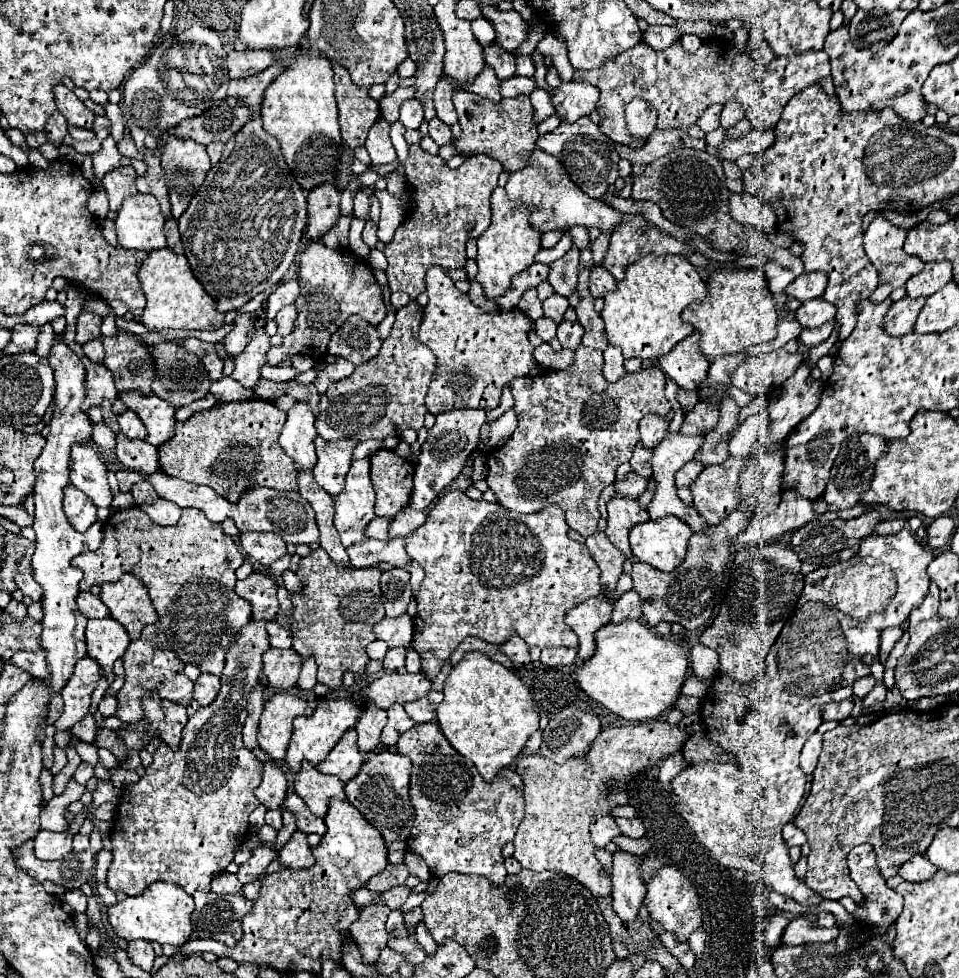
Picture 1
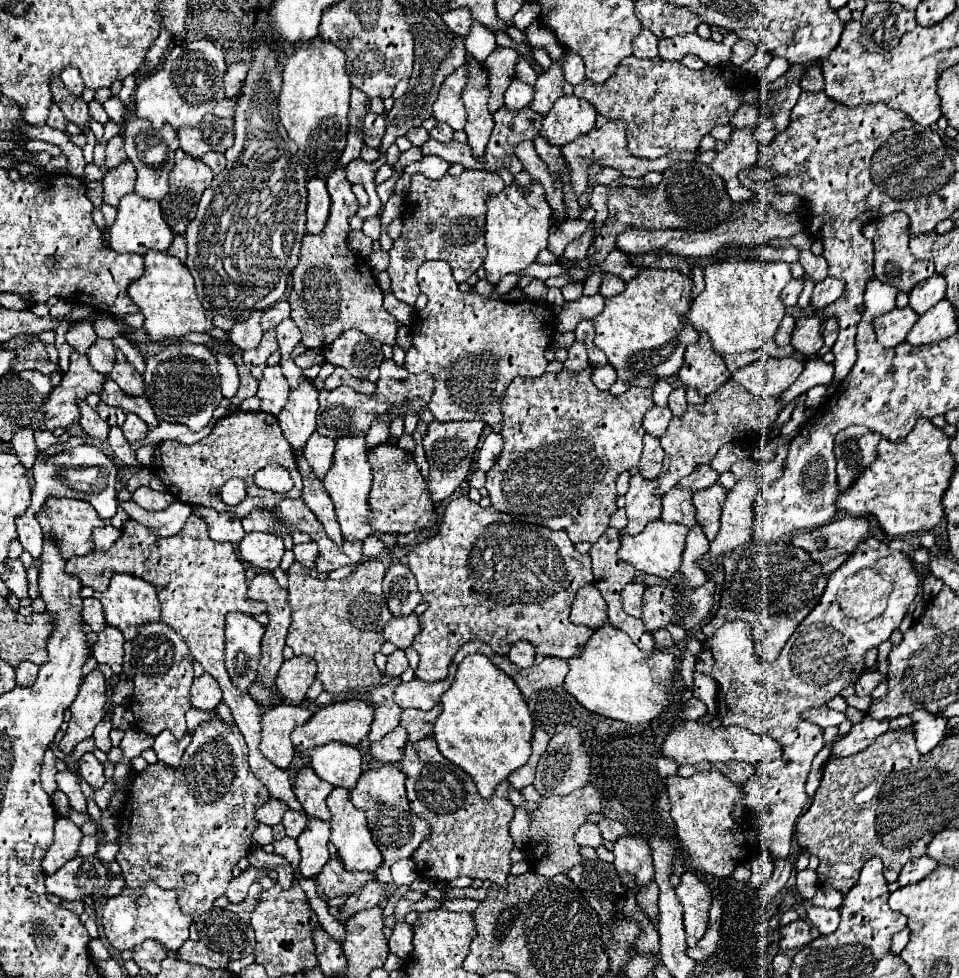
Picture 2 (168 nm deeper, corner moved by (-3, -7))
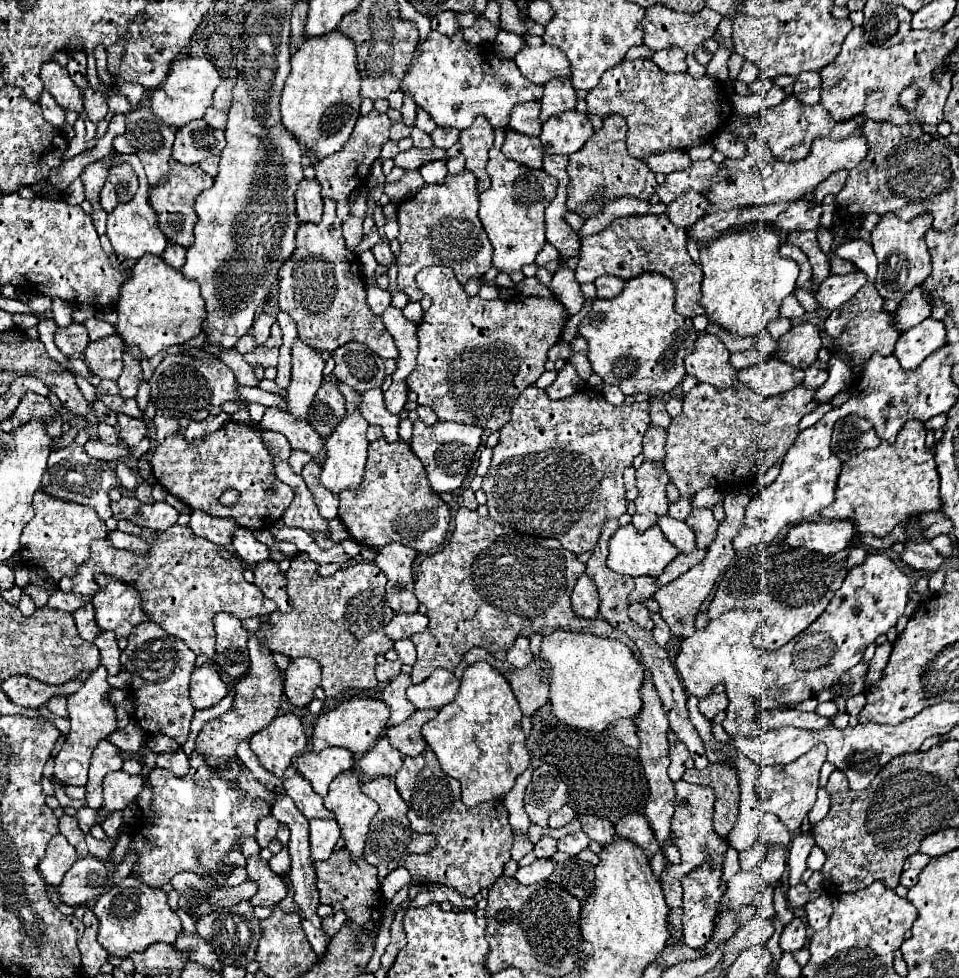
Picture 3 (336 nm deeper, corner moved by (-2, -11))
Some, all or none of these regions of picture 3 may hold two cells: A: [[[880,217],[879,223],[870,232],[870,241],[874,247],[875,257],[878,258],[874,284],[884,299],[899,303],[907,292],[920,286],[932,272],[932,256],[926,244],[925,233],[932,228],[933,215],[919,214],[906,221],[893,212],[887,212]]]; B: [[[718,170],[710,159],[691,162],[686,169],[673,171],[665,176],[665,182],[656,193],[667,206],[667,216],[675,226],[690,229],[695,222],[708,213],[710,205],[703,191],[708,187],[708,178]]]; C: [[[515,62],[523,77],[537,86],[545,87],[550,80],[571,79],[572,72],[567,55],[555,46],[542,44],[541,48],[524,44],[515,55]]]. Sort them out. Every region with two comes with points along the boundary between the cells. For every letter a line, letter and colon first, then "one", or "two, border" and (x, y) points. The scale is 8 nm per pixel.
A: one
B: two, border (701, 193), (694, 189), (689, 189), (666, 204)
C: one

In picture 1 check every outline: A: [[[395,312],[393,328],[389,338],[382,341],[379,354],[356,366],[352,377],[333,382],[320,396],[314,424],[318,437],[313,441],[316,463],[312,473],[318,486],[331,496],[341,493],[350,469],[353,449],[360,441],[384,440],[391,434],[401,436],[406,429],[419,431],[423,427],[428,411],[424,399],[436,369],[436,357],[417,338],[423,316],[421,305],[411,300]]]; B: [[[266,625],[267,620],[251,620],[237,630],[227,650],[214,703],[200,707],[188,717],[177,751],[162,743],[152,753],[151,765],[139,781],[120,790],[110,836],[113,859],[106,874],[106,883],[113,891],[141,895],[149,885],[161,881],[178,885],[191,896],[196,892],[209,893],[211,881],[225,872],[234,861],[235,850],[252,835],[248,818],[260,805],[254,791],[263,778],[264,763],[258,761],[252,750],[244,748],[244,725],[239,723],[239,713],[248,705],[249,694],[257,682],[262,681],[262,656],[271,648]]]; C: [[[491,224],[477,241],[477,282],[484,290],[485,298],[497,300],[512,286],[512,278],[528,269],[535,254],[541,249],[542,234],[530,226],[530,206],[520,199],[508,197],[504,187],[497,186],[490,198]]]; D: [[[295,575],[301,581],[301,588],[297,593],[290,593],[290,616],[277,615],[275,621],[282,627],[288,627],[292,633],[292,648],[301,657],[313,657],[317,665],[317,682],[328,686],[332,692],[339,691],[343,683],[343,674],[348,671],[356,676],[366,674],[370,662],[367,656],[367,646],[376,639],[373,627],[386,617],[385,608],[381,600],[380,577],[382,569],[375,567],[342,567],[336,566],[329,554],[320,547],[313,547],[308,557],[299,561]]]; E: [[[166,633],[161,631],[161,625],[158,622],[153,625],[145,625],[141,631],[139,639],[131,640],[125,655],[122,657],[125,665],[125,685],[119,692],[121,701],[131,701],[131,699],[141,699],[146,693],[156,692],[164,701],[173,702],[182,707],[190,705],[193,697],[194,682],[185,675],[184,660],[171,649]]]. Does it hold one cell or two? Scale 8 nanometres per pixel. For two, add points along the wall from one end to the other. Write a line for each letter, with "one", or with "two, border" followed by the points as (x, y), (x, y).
A: two, border (318, 436), (326, 441), (344, 437), (360, 440)
B: one
C: one
D: one
E: one

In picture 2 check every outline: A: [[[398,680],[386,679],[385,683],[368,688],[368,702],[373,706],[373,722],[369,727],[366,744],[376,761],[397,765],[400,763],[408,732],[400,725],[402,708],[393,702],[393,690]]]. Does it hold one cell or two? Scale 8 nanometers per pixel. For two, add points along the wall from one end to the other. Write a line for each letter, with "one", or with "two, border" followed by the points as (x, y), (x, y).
A: two, border (399, 725), (396, 725), (378, 741), (369, 745)

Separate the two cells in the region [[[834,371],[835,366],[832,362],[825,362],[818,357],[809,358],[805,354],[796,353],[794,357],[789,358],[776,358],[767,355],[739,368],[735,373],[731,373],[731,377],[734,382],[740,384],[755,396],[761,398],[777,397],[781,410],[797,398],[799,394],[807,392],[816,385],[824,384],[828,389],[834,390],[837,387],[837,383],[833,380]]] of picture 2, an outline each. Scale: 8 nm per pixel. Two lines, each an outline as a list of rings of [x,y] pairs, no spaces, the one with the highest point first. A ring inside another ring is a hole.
[[[796,353],[794,357],[797,359],[805,359],[807,367],[802,375],[777,397],[780,410],[787,404],[790,404],[799,394],[807,392],[816,385],[824,384],[830,390],[834,390],[837,387],[837,383],[833,380],[835,366],[832,362],[825,362],[825,360],[818,357],[809,358],[802,353]]]
[[[765,356],[731,373],[732,380],[761,398],[778,397],[802,375],[805,359]]]

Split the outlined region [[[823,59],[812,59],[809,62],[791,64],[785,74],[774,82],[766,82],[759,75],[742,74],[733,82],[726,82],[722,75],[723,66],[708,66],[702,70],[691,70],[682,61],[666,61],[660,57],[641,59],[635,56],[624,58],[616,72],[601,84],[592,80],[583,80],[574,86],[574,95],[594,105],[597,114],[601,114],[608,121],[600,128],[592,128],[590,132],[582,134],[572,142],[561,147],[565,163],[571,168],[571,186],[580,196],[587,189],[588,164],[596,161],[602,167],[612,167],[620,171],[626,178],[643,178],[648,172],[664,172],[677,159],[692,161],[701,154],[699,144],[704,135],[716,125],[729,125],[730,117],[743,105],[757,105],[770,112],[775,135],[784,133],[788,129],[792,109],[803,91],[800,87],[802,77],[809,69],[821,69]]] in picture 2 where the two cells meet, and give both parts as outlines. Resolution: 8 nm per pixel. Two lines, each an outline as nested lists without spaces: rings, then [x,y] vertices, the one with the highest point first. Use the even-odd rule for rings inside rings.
[[[635,56],[624,58],[616,72],[601,84],[592,80],[583,80],[574,86],[574,95],[594,105],[597,114],[601,114],[608,121],[620,121],[625,125],[625,137],[628,152],[632,157],[655,159],[677,151],[692,151],[699,149],[701,138],[709,134],[716,125],[729,125],[730,117],[743,105],[757,105],[770,112],[769,121],[772,121],[775,135],[784,133],[788,129],[792,109],[803,91],[800,87],[802,77],[809,69],[821,69],[823,59],[812,59],[809,62],[791,64],[785,74],[774,82],[766,82],[759,75],[742,74],[733,82],[726,82],[722,75],[723,66],[708,66],[702,70],[691,70],[682,61],[666,61],[660,57],[641,59]]]
[[[607,121],[600,128],[592,128],[590,132],[582,134],[582,136],[575,138],[572,142],[568,142],[568,144],[564,144],[564,146],[561,147],[561,152],[565,163],[571,168],[571,186],[578,196],[582,195],[587,189],[588,164],[592,161],[600,163],[602,167],[609,166],[616,168],[623,176],[626,176],[626,178],[641,179],[648,172],[664,172],[669,166],[672,166],[672,163],[677,161],[677,159],[692,161],[701,154],[700,149],[696,149],[680,153],[675,151],[655,159],[632,157],[632,154],[628,152],[627,148],[625,125],[620,121]]]

